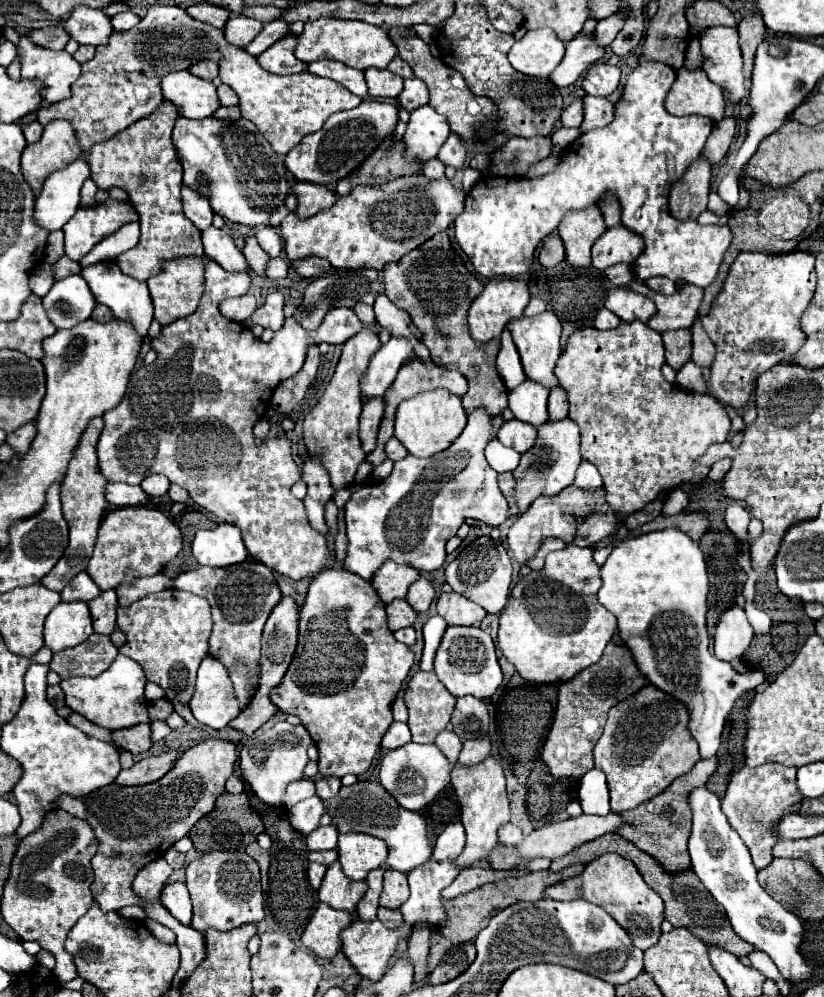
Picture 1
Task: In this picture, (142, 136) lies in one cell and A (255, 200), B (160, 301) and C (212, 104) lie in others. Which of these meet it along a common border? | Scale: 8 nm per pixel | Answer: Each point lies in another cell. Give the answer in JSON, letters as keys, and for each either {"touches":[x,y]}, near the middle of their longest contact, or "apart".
{"A":{"touches":[176,151]},"B":{"touches":[173,258]},"C":{"touches":[174,104]}}

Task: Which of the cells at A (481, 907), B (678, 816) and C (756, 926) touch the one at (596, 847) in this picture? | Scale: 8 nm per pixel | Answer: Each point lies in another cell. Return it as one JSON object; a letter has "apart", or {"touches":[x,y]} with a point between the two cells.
{"A":{"touches":[566,867]},"B":{"touches":[650,855]},"C":{"touches":[723,909]}}

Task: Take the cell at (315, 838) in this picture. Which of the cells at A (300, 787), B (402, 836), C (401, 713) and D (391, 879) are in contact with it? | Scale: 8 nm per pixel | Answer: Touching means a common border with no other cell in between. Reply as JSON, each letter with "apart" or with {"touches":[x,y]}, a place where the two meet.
{"A":"apart","B":{"touches":[335,828]},"C":"apart","D":"apart"}

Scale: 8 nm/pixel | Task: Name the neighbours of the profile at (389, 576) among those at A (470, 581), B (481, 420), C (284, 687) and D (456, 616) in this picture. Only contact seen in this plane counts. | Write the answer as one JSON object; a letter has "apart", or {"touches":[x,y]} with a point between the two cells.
{"A":"apart","B":{"touches":[397,563]},"C":{"touches":[377,593]},"D":"apart"}

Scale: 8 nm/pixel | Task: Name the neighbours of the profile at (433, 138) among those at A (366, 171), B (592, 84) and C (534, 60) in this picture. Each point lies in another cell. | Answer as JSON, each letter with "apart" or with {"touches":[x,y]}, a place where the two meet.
{"A":{"touches":[405,156]},"B":"apart","C":"apart"}

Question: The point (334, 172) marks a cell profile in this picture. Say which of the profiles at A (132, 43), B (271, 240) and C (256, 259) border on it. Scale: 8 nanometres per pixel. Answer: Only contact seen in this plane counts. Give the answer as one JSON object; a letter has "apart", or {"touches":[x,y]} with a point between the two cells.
{"A":{"touches":[321,126]},"B":"apart","C":"apart"}

